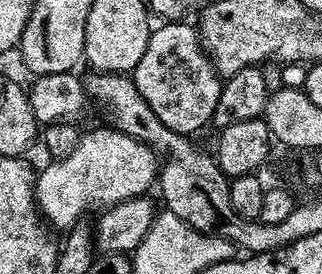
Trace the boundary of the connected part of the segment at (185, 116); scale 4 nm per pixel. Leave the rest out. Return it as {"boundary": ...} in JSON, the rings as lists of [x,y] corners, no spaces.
{"boundary":[[[164,22],[160,29],[153,31],[148,37],[146,52],[138,58],[138,66],[132,69],[130,79],[145,99],[146,105],[154,110],[162,123],[172,131],[193,134],[204,128],[216,115],[216,103],[220,97],[220,88],[214,86],[207,92],[192,77],[184,56],[180,53],[180,39],[184,36],[184,28],[180,22]]]}

